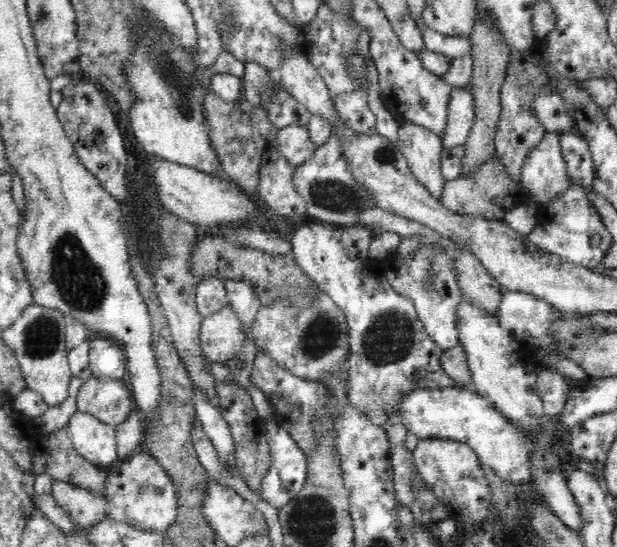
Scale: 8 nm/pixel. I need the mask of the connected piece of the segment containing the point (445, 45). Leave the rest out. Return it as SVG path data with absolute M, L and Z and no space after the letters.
M419 17L416 23L417 26L419 26L419 30L421 30L425 48L429 51L440 53L451 60L472 55L469 37L451 37L445 34L436 33L433 29L428 28L423 22L422 17Z

